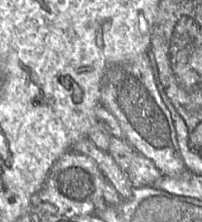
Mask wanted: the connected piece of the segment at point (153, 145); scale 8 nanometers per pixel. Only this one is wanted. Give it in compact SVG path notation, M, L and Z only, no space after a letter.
M148 52L130 61L113 64L105 72L101 85L101 104L118 120L125 140L150 159L165 176L178 176L185 170L174 123L159 90Z

